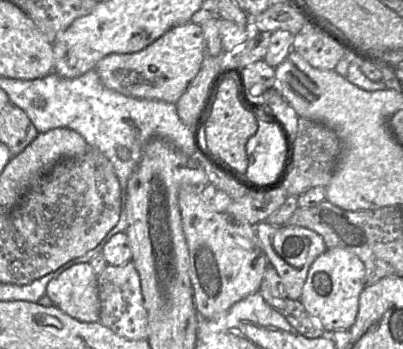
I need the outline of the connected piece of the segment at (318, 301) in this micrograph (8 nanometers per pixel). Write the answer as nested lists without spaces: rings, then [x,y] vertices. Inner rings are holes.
[[[343,248],[328,249],[311,265],[300,302],[325,332],[350,330],[358,311],[360,294],[366,287],[366,269],[361,259]]]

